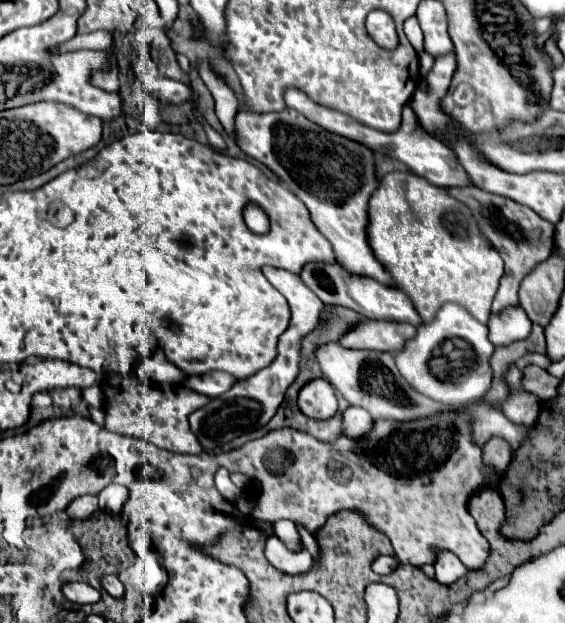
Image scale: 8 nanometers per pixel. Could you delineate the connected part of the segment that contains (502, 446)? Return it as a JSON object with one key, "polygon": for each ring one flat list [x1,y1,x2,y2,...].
{"polygon":[[490,439,484,447,482,447,482,455,486,459,488,465,496,467,498,471,506,471,508,463,512,461,512,451,510,445,504,439]]}

